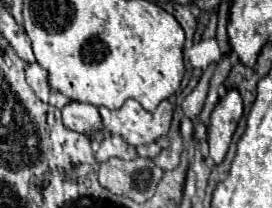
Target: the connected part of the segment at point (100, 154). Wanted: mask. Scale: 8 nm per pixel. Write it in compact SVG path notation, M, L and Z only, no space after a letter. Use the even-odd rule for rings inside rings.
M108 135L100 149L96 151L96 159L98 161L106 161L110 157L120 157L120 159L130 159L128 157L128 143L120 137L120 135Z

